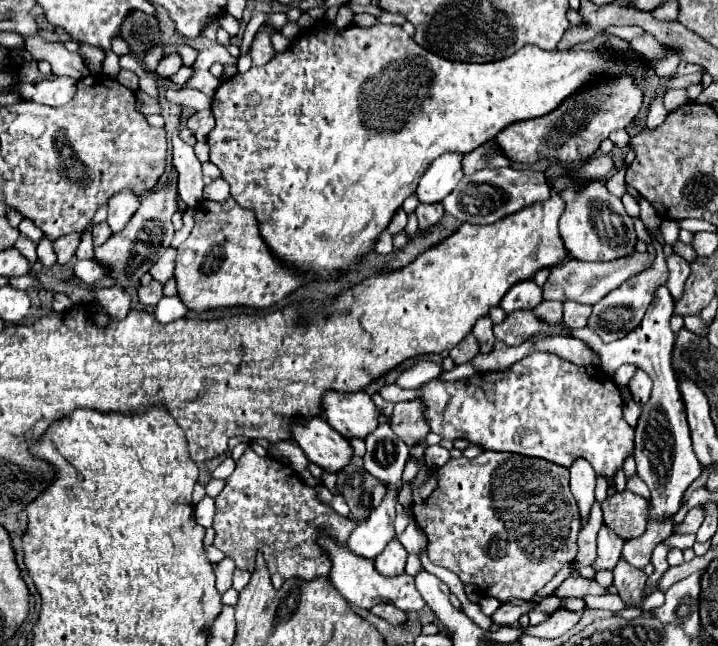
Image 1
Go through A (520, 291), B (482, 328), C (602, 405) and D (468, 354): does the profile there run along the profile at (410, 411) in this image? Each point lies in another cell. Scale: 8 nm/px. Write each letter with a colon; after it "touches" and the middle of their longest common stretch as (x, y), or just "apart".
A: apart
B: apart
C: touches (425, 414)
D: apart

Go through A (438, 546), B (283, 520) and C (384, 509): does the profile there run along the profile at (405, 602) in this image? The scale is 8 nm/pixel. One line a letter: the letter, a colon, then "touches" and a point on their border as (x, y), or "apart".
A: apart
B: touches (326, 550)
C: touches (357, 555)

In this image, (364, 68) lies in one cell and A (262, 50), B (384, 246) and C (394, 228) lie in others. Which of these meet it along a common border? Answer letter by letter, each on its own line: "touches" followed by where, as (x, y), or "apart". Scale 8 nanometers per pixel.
A: touches (266, 62)
B: touches (377, 239)
C: touches (392, 218)

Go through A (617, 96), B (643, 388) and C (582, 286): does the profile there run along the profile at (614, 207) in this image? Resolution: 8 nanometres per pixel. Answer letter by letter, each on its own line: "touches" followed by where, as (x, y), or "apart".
A: touches (557, 160)
B: apart
C: touches (604, 261)

